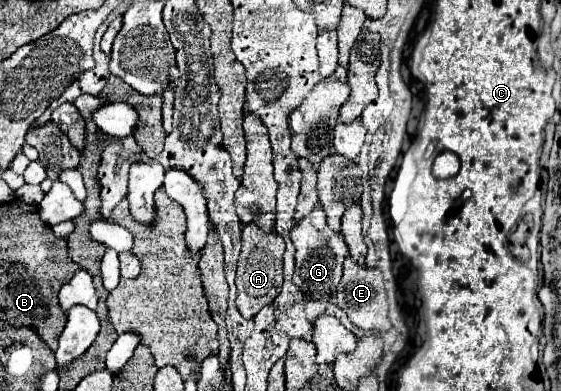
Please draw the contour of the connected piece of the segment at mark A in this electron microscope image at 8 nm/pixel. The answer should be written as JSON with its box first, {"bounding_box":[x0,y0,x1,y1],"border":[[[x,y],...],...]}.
{"bounding_box":[236,225,284,319],"border":[[[244,225],[242,229],[242,251],[238,259],[236,271],[236,307],[242,317],[252,319],[264,305],[272,303],[274,297],[282,289],[282,253],[284,253],[284,237],[280,233],[264,233],[256,225]]]}

